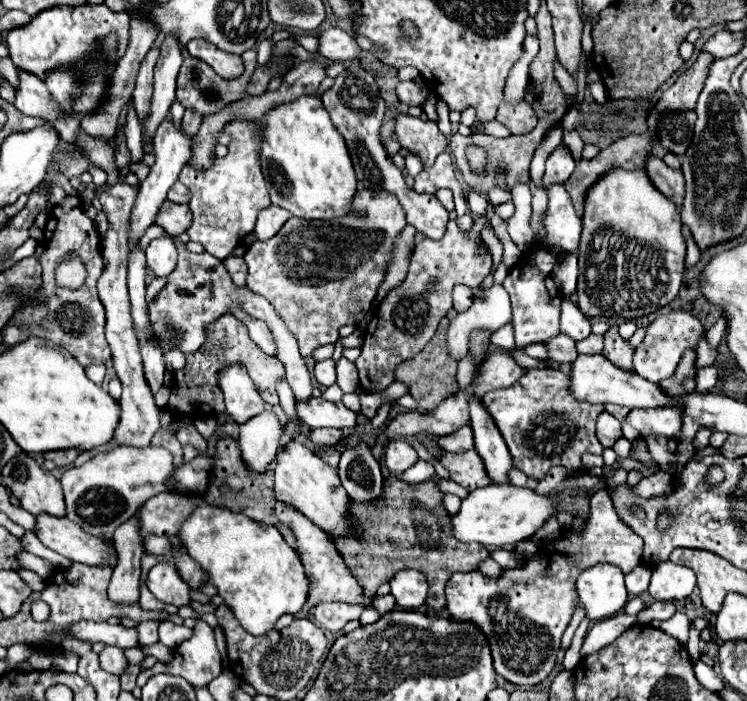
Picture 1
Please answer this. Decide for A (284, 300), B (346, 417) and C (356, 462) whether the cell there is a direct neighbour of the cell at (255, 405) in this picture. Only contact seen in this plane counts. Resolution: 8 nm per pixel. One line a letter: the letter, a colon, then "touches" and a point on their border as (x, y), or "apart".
A: apart
B: apart
C: apart

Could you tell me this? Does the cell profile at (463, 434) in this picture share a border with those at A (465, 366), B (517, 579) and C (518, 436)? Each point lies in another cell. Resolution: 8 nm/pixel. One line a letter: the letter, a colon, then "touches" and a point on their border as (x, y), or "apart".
A: apart
B: apart
C: apart

